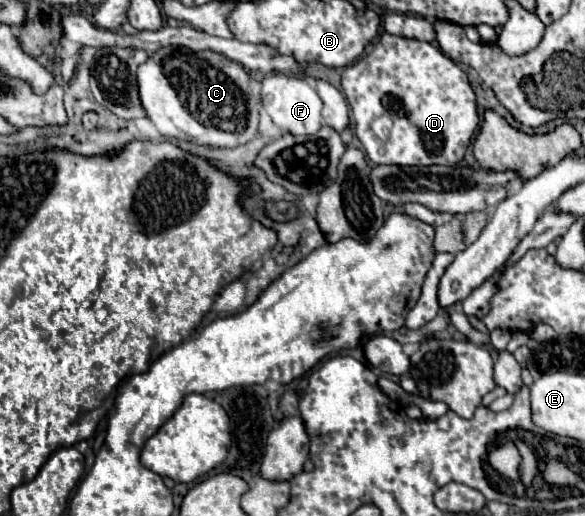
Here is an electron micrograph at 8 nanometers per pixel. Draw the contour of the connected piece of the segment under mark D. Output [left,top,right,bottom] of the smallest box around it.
[341,32,479,166]

